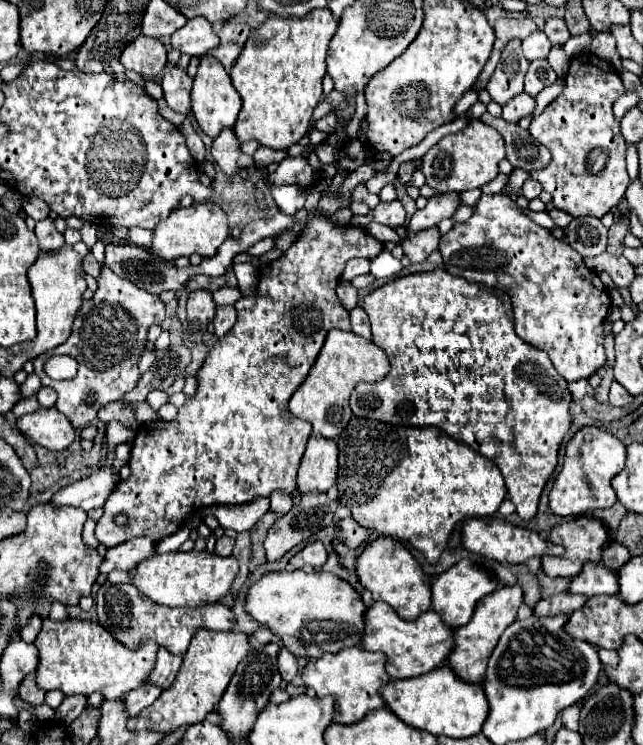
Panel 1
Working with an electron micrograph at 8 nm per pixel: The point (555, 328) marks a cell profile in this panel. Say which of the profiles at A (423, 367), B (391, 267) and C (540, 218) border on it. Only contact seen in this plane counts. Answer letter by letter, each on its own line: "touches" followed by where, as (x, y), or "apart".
A: touches (513, 318)
B: apart
C: touches (534, 220)

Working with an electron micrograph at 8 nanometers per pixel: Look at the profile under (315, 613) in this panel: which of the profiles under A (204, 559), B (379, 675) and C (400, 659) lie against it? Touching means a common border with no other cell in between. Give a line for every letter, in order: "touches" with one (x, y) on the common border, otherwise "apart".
A: apart
B: touches (335, 653)
C: touches (364, 626)

